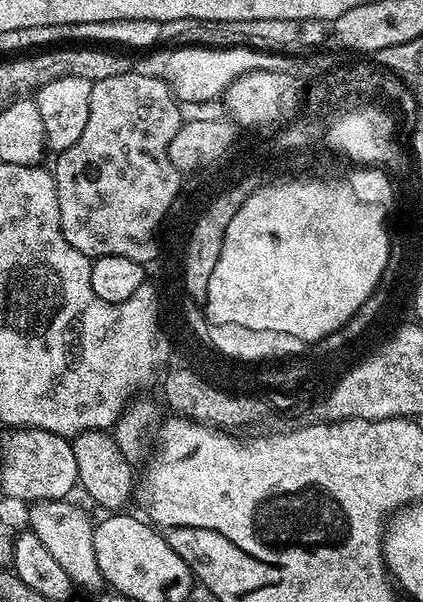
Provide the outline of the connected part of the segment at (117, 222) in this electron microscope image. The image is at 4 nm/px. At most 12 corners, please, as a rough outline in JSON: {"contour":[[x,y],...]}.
{"contour":[[141,70],[92,83],[52,165],[64,238],[158,259],[180,101]]}

